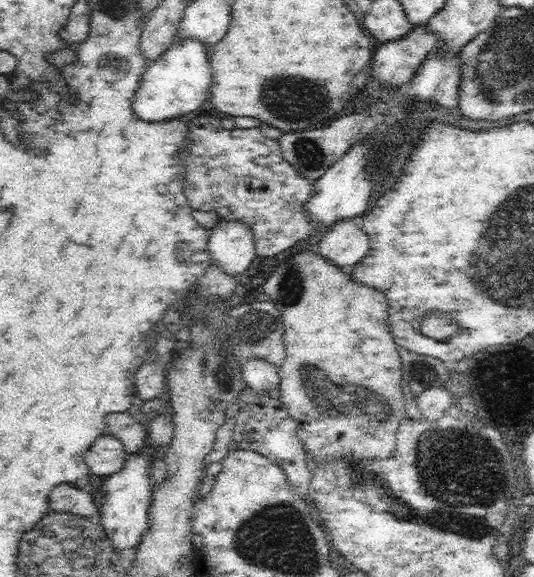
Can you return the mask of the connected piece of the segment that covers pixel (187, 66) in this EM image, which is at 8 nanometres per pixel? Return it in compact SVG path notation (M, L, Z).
M176 38L171 42L171 46L157 60L150 62L143 72L139 90L135 91L135 100L133 100L133 112L147 122L161 122L161 120L171 120L171 118L181 118L186 114L191 114L197 110L205 100L211 98L211 84L214 78L214 72L211 71L210 49L198 40L180 40Z

